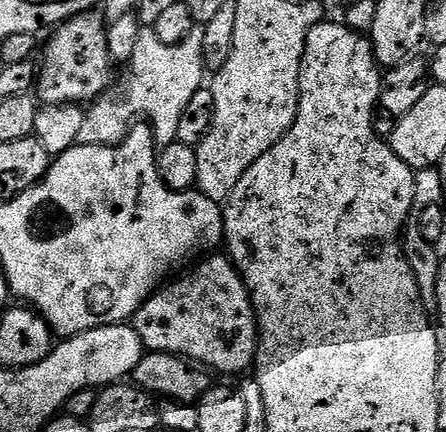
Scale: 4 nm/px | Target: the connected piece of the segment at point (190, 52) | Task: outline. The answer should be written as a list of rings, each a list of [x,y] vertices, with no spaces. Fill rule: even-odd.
[[[196,26],[182,42],[167,44],[158,38],[155,30],[141,30],[134,54],[126,65],[128,77],[124,80],[124,89],[119,92],[119,87],[113,86],[99,100],[87,105],[77,144],[115,146],[127,136],[133,123],[141,118],[151,124],[157,149],[175,144],[182,109],[206,84],[206,69],[202,58],[203,33],[203,27]]]

